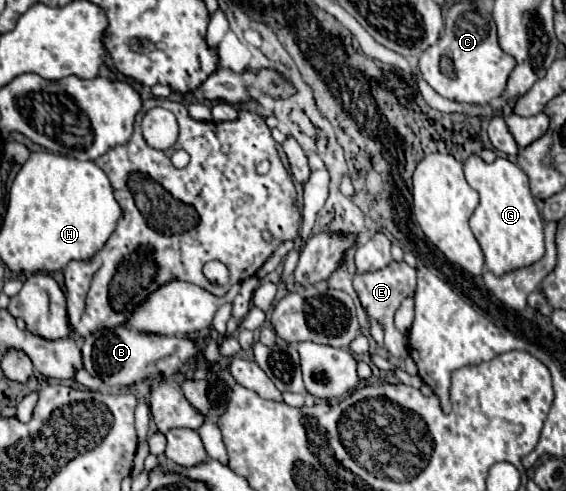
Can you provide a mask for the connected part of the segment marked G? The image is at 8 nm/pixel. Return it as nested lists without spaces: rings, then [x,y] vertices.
[[[471,155],[465,161],[465,179],[481,197],[469,225],[483,249],[487,269],[499,277],[537,263],[545,253],[543,217],[529,191],[527,175],[515,163],[503,157],[497,157],[491,165],[487,165],[477,155]]]

